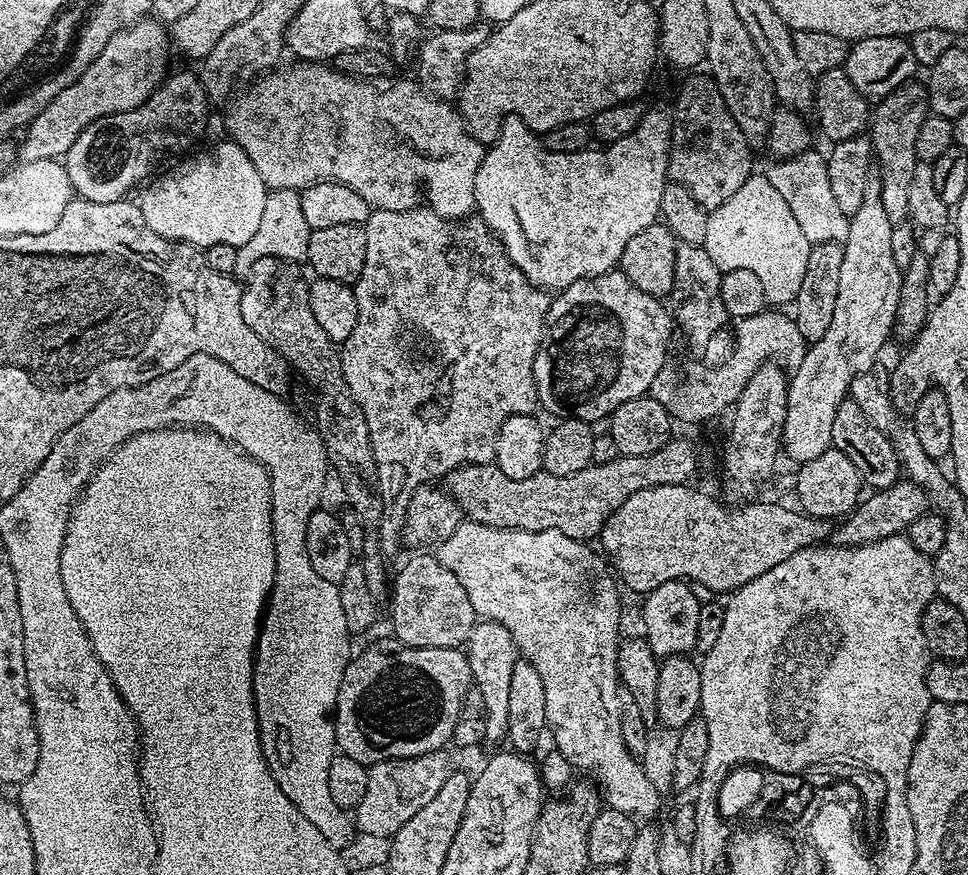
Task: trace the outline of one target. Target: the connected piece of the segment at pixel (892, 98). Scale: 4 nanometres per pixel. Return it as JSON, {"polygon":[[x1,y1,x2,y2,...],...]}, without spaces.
{"polygon":[[916,83,898,86,898,90,877,103,880,104,877,108,875,105,870,116,870,139,874,164,878,169,882,207,886,210,886,218,890,218,893,225,903,224,908,220,910,181,914,179,914,166,918,163,918,130,922,130,922,122,926,122,930,114,927,87,923,83]]}

